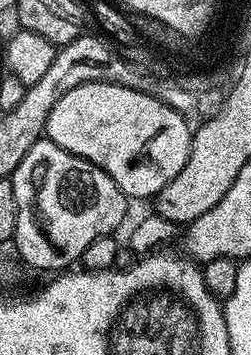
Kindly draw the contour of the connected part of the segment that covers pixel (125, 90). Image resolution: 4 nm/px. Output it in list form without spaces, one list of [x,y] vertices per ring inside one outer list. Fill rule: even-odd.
[[[82,83],[77,85],[77,89],[69,89],[69,93],[53,105],[45,135],[61,145],[61,149],[101,168],[123,190],[124,195],[147,201],[159,195],[161,189],[165,189],[165,185],[169,185],[169,181],[185,169],[185,161],[189,161],[193,131],[190,126],[187,128],[183,119],[186,118],[180,112],[145,91],[112,83]]]

